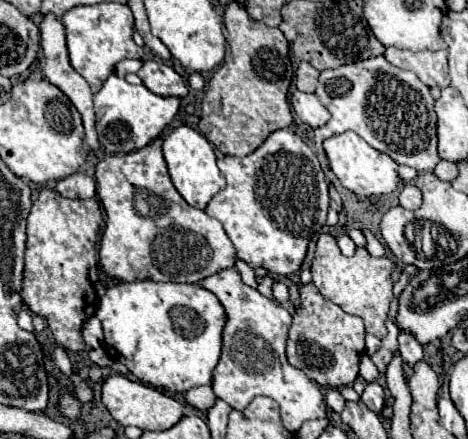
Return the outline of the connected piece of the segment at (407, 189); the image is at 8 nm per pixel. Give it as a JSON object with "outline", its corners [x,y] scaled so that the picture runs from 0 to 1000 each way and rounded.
{"outline":[[[863,419],[855,437],[855,469],[872,478],[889,478],[902,465],[902,437],[885,419]]]}

